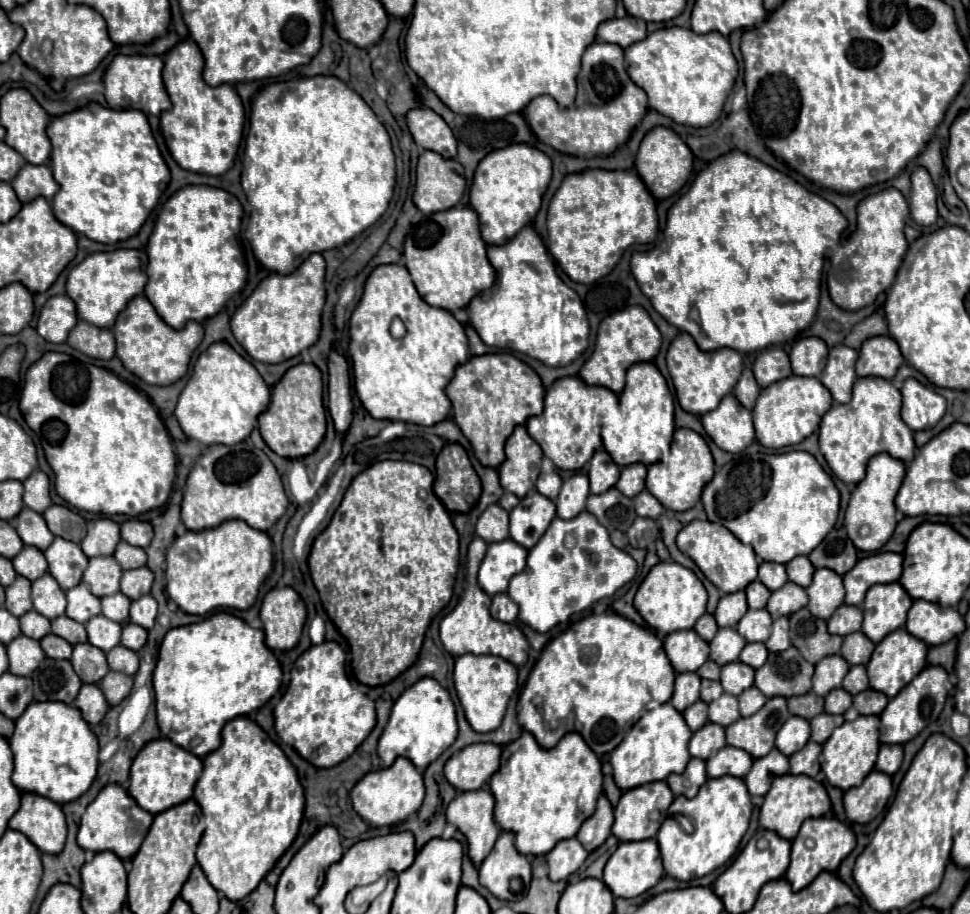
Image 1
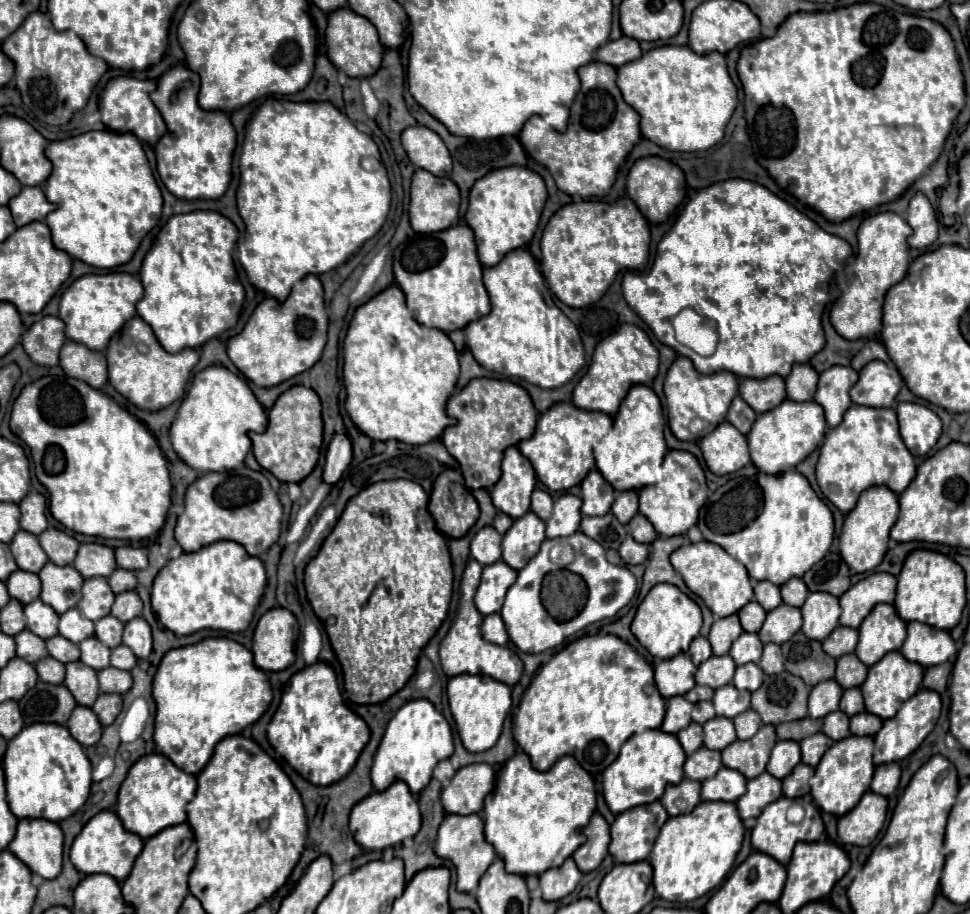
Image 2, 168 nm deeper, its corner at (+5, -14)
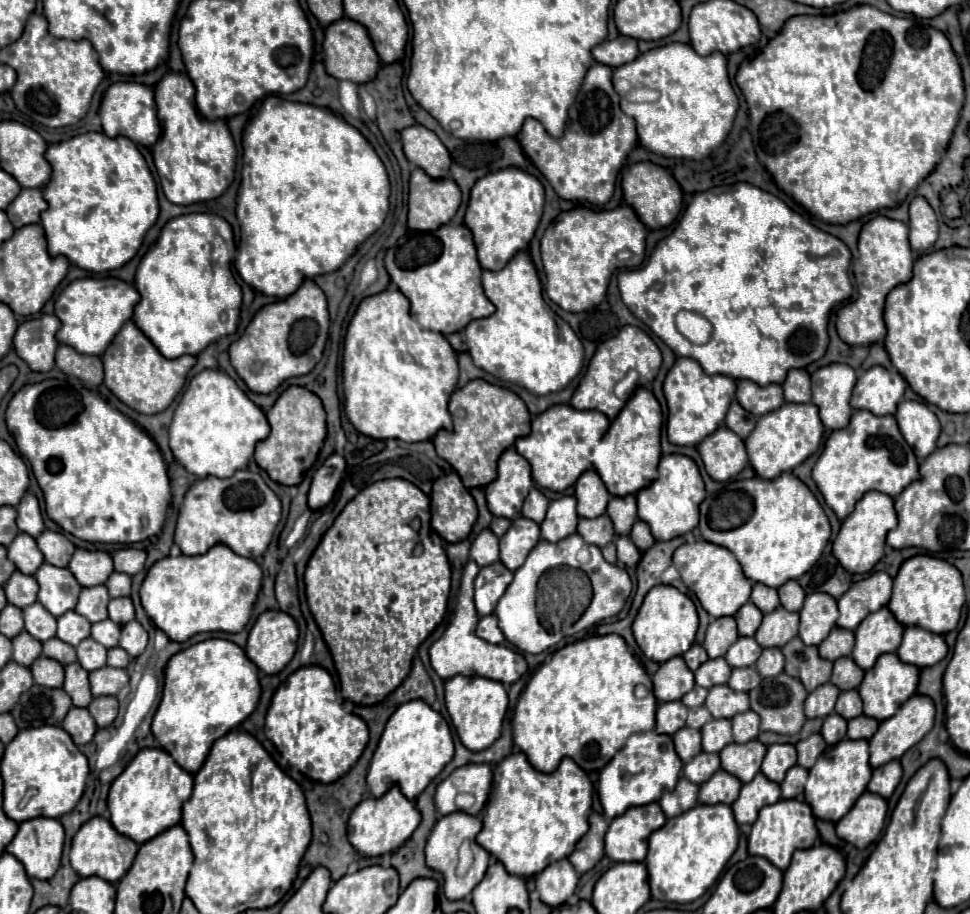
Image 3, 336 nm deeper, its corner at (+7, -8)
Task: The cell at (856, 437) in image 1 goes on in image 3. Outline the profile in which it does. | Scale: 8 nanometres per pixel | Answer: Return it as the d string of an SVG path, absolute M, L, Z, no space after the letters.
M854 410L846 428L834 430L812 468L812 478L820 488L826 504L842 520L864 492L878 490L888 496L898 496L914 478L918 478L918 460L902 438L894 416L876 416L868 410Z

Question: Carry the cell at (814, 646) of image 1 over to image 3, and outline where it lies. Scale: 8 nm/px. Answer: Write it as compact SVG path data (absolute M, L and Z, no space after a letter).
M796 636L782 648L782 654L786 658L784 672L798 678L808 692L830 680L832 662L818 654L818 646L806 646Z

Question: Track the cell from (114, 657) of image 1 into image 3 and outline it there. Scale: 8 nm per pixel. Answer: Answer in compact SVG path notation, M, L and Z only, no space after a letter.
M104 666L98 670L90 672L90 688L94 696L116 696L120 692L120 688L124 688L128 684L128 672L126 670L118 670L112 666Z

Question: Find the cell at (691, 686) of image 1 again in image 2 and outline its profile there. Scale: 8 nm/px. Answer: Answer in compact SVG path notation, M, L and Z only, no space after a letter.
M674 696L668 700L668 706L666 706L666 718L660 726L660 730L668 732L668 734L676 734L680 732L680 728L686 728L692 718L690 718L690 712L692 712L694 704L690 704L684 696Z

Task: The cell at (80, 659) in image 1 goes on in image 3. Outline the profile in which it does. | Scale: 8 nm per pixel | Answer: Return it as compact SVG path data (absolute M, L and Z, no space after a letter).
M78 662L66 666L66 680L64 680L62 688L70 694L74 706L86 708L92 702L92 690L90 690L90 680L88 680L88 670L84 670Z

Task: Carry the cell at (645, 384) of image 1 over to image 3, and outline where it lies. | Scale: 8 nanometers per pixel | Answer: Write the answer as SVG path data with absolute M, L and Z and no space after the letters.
M638 388L620 410L618 418L612 420L602 440L592 448L592 466L606 482L606 488L612 496L636 494L656 478L658 460L662 456L660 439L663 424L660 404L654 394L646 388Z

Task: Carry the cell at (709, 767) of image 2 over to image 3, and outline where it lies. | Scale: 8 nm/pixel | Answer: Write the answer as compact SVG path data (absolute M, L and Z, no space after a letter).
M700 752L700 754L696 754L690 762L684 764L684 776L686 776L690 782L694 782L694 784L702 784L702 782L706 782L718 768L720 768L720 756L718 756L718 754Z

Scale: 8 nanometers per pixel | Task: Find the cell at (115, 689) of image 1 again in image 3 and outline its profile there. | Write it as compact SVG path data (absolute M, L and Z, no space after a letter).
M98 696L90 702L88 710L90 710L92 718L96 720L96 724L100 728L104 728L104 726L112 724L112 720L118 714L118 700L114 696Z

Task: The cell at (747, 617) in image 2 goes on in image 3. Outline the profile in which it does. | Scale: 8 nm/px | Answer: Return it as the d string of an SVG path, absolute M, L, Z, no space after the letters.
M746 602L738 612L736 612L736 622L738 622L738 634L754 634L762 622L762 612L752 604L752 602Z

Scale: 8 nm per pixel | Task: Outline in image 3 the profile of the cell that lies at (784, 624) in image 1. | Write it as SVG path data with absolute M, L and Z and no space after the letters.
M764 648L762 656L756 662L756 670L760 672L760 676L778 676L784 668L784 656L780 652L780 648Z

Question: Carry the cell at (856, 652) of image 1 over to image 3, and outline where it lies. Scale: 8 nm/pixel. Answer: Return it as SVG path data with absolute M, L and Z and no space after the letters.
M838 658L834 662L834 672L832 672L832 684L836 684L840 690L852 690L858 688L864 678L864 670L850 658Z

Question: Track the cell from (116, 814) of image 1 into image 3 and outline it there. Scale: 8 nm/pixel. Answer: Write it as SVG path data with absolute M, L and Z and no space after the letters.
M94 816L86 824L82 824L82 828L72 838L70 862L72 862L72 868L84 878L86 876L100 876L106 882L116 884L130 870L136 852L138 852L138 844L132 838L118 834L116 828L106 818Z

